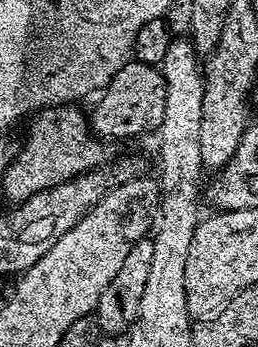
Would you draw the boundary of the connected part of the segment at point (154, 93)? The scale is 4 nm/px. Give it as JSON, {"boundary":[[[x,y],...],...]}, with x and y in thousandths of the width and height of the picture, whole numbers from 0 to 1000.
{"boundary":[[[504,173],[438,216],[411,256],[380,271],[368,317],[349,317],[345,357],[388,398],[523,395],[535,383],[597,386],[640,334],[643,231],[597,187]]]}

